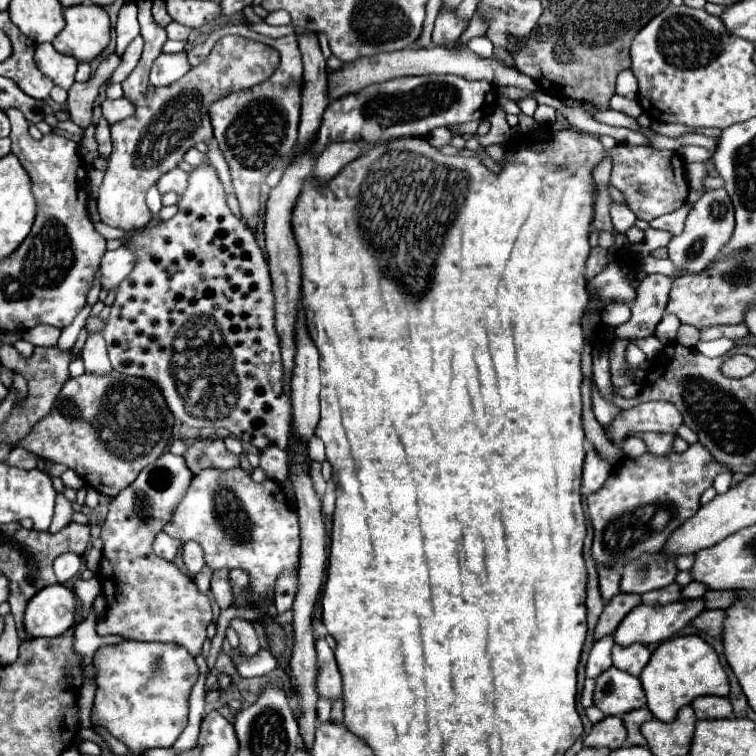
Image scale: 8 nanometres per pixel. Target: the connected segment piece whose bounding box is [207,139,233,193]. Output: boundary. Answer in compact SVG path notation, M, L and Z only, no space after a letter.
M213 139L213 141L209 141L207 149L209 149L209 151L207 151L207 155L209 155L209 161L215 165L215 169L217 169L219 177L221 177L221 181L223 181L223 187L225 187L225 191L227 191L227 193L231 193L231 191L233 191L233 185L231 185L229 169L227 169L225 157L221 155L221 151L219 151L219 147L217 147L217 141L215 141L215 139Z

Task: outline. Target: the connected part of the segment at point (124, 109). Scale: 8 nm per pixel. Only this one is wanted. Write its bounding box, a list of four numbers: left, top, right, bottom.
[103,97,135,125]

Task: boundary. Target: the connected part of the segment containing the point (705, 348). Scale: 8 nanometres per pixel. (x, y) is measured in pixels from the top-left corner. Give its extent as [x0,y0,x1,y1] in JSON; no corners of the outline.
[697,339,735,357]

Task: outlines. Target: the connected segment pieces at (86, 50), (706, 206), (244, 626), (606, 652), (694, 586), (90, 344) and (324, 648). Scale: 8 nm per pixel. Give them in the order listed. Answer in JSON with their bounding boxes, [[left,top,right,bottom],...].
[[53,3,111,63],[667,189,735,273],[231,617,261,655],[587,637,613,679],[681,581,705,599],[81,333,113,375],[315,639,343,701]]

